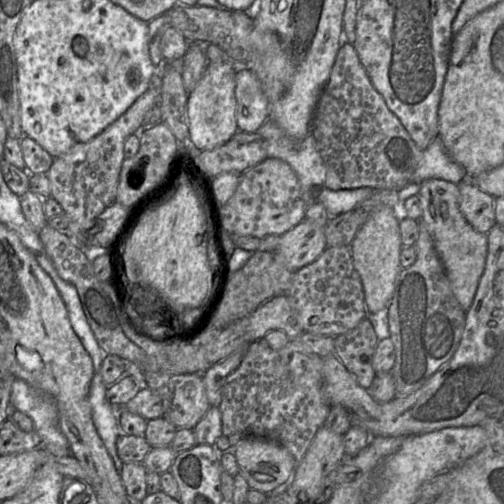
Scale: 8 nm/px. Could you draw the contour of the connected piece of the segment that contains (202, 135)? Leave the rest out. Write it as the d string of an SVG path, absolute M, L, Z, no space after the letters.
M231 61L208 63L207 68L187 102L189 146L212 150L229 141L239 130L236 122L235 66Z

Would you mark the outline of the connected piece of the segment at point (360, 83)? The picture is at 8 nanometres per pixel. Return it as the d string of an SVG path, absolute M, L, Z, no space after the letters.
M343 42L329 79L321 92L311 125L311 134L326 167L326 186L331 190L371 187L401 190L411 181L422 157L399 119L389 110L372 84L352 44Z

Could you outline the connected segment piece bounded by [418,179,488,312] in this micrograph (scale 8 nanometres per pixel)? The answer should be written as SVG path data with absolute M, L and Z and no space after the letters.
M428 179L418 192L422 209L421 220L433 239L435 250L444 266L451 290L466 312L474 299L479 280L484 272L488 242L487 234L477 232L459 208L460 192L456 184L442 179Z

